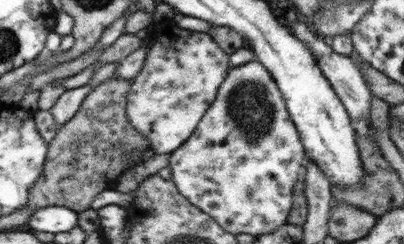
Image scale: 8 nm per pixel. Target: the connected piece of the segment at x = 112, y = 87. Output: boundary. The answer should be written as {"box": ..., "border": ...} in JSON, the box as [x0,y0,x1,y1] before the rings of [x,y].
{"box":[27,78,139,214],"border":[[[112,78],[100,83],[87,94],[77,114],[69,122],[58,126],[50,142],[44,172],[29,192],[33,200],[29,202],[27,210],[65,206],[79,214],[91,209],[93,198],[99,192],[111,189],[111,178],[113,184],[117,182],[119,174],[129,166],[123,162],[123,136],[139,134],[128,118],[128,93],[131,88],[131,79]]]}

